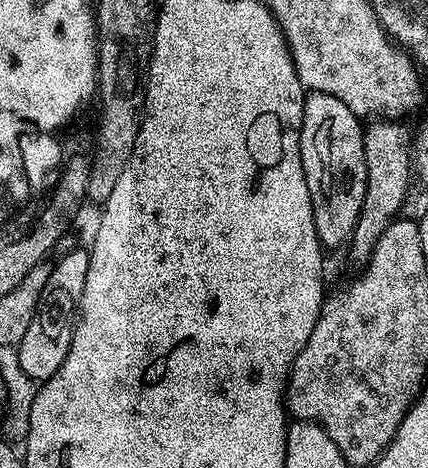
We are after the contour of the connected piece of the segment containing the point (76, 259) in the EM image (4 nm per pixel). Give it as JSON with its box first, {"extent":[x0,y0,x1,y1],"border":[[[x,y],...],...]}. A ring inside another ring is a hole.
{"extent":[16,246,90,380],"border":[[[85,246],[74,247],[67,255],[60,256],[58,264],[45,276],[38,304],[35,305],[35,315],[28,325],[28,331],[16,346],[20,357],[20,369],[24,369],[24,373],[28,373],[32,380],[50,379],[64,361],[64,357],[68,355],[72,324],[76,319],[78,302],[82,300],[84,277],[88,275],[89,260],[90,253]]]}

